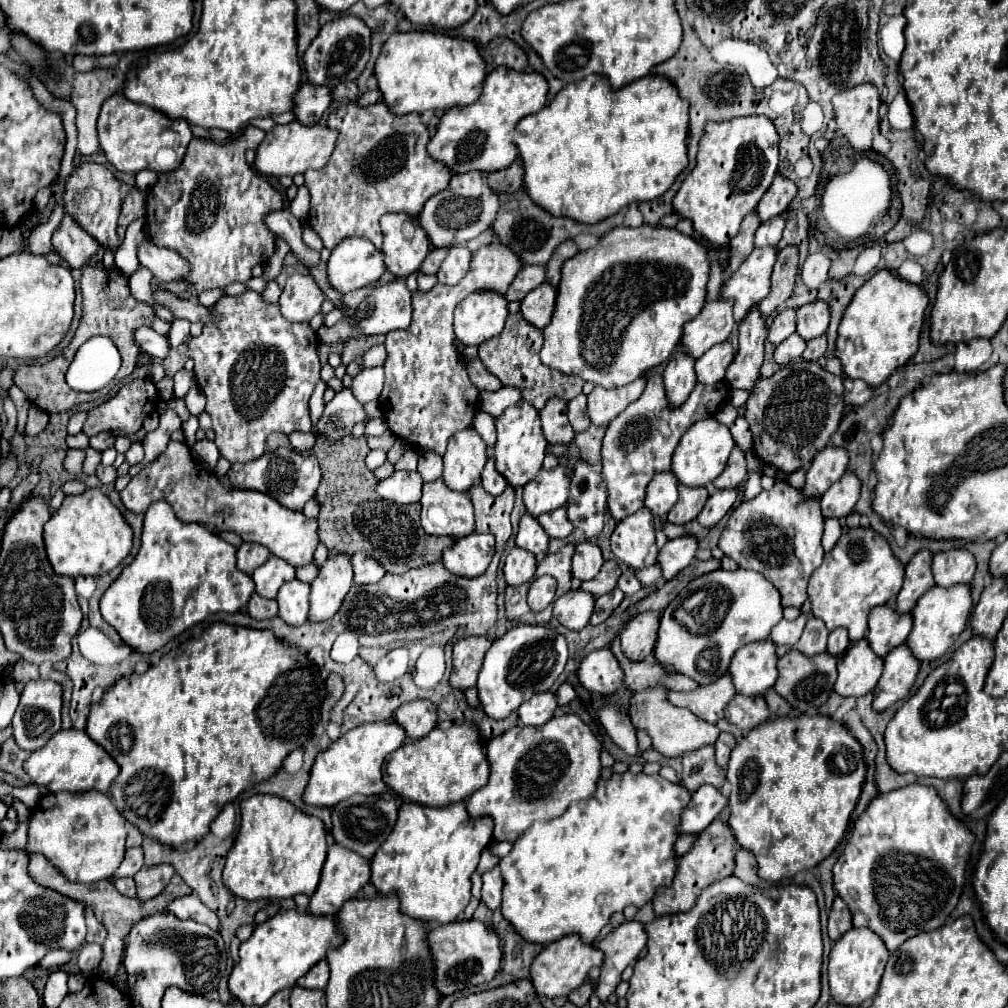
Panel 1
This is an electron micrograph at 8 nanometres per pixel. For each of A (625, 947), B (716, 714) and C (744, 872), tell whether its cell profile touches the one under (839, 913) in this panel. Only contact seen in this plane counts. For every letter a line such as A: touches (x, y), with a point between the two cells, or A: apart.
A: apart
B: apart
C: apart

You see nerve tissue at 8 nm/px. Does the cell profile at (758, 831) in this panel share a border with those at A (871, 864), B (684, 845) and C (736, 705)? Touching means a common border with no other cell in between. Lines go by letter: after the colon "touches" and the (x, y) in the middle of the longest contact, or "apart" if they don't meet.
A: touches (847, 834)
B: apart
C: touches (759, 724)

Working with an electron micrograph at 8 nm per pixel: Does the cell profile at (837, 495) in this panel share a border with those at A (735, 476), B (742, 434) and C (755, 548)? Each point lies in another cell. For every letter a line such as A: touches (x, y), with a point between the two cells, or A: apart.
A: apart
B: apart
C: touches (820, 510)

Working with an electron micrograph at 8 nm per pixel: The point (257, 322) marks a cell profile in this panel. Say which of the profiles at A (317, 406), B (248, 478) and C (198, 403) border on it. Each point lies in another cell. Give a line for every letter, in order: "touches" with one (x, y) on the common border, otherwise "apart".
A: touches (309, 406)
B: touches (249, 461)
C: touches (203, 395)

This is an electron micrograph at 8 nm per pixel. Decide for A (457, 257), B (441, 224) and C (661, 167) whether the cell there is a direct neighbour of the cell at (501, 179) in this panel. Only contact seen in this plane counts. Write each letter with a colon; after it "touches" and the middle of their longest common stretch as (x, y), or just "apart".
A: apart
B: touches (489, 186)
C: touches (523, 171)

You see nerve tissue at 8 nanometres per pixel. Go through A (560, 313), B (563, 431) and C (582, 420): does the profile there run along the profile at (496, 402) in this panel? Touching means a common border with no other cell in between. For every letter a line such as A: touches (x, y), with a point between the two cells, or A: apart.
A: apart
B: apart
C: apart

